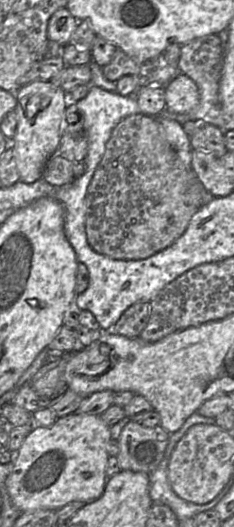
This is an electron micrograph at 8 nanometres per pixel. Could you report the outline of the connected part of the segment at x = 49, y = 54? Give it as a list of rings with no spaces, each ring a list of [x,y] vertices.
[[[49,40],[41,58],[21,78],[20,87],[33,81],[49,81],[59,74],[66,67],[63,61],[64,50],[65,46]]]

